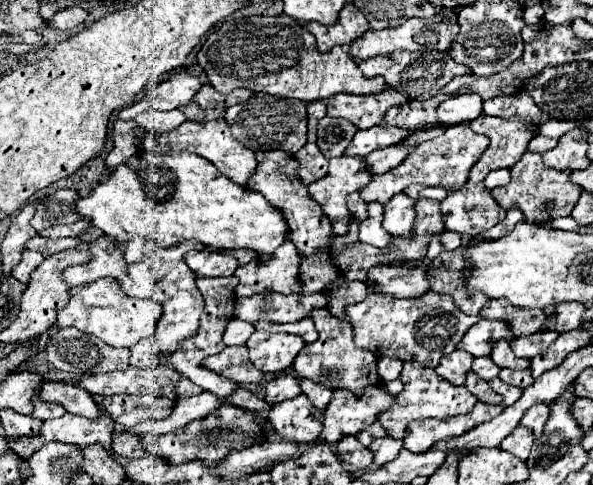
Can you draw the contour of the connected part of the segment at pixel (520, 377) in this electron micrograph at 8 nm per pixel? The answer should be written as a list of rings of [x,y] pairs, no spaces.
[[[502,368],[500,370],[500,380],[506,382],[506,384],[512,384],[512,386],[518,386],[518,388],[526,388],[534,382],[530,370],[508,370],[508,368]]]

